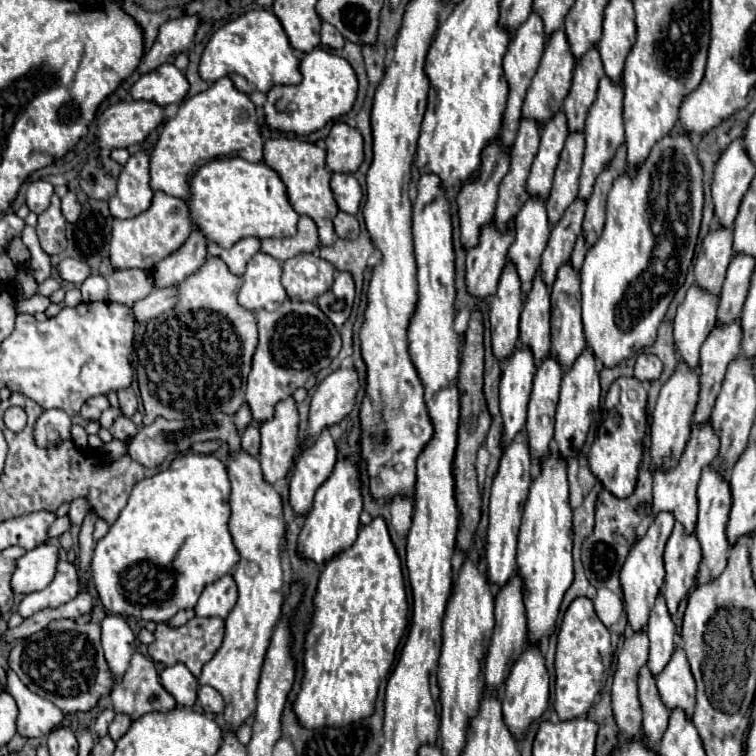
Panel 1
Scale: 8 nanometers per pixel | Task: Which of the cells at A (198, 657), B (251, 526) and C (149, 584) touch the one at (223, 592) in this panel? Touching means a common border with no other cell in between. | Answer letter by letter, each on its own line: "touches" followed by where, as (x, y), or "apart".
A: touches (210, 617)
B: touches (237, 595)
C: touches (208, 584)

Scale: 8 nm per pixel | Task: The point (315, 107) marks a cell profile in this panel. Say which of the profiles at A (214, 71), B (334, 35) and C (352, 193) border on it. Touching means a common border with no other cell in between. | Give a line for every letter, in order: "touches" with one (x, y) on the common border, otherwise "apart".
A: touches (290, 84)
B: touches (327, 49)
C: apart

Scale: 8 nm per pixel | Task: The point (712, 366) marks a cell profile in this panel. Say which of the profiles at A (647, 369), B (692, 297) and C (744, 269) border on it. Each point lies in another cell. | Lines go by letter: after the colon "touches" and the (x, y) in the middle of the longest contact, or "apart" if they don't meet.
A: apart
B: touches (702, 344)
C: touches (728, 322)

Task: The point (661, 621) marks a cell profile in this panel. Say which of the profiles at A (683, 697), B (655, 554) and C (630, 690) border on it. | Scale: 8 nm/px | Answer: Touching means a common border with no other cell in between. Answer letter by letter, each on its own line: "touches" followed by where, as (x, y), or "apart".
A: touches (667, 663)
B: touches (651, 608)
C: touches (649, 645)

